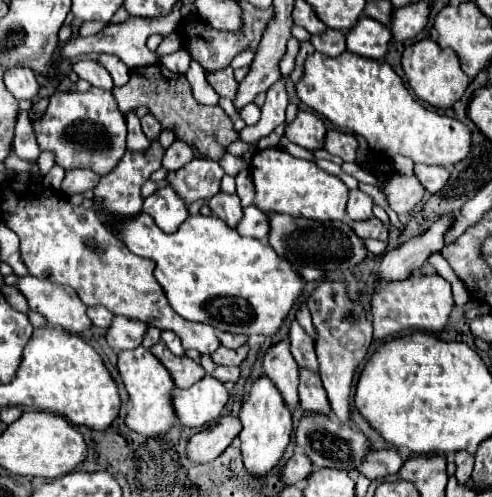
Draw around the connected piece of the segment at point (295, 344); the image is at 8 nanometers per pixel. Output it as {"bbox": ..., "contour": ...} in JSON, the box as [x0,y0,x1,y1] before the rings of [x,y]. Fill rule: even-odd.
{"bbox":[291,322,319,372],"contour":[[[293,322],[291,324],[291,354],[297,362],[299,368],[319,372],[319,362],[317,362],[317,352],[315,352],[315,342],[303,332],[303,328]]]}

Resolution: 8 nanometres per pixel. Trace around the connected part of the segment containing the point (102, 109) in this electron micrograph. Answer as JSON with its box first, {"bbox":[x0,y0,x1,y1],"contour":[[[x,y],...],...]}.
{"bbox":[33,88,127,176],"contour":[[[89,88],[87,92],[55,92],[45,114],[33,122],[33,132],[41,150],[55,154],[55,164],[65,170],[89,168],[99,176],[111,172],[123,154],[127,124],[109,90]]]}

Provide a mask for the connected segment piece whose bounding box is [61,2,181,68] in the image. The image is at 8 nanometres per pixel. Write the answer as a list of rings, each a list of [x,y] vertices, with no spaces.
[[[181,2],[175,6],[175,12],[171,12],[171,16],[161,16],[159,20],[135,20],[133,16],[129,20],[125,20],[123,24],[109,24],[105,26],[101,32],[93,34],[93,36],[87,36],[87,38],[71,38],[63,48],[61,48],[61,60],[71,60],[71,58],[77,58],[77,56],[91,56],[93,52],[95,54],[115,54],[119,56],[129,68],[139,68],[139,66],[147,66],[147,64],[153,64],[157,60],[157,54],[151,52],[145,42],[151,34],[171,34],[177,26],[177,22],[181,20],[179,16],[179,8],[181,8]]]

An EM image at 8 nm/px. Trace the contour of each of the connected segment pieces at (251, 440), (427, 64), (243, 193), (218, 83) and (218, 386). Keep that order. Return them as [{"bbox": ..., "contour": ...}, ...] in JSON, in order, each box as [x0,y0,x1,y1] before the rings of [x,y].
[{"bbox":[239,378,293,478],"contour":[[[259,378],[249,396],[243,402],[243,408],[239,412],[239,420],[243,424],[243,430],[239,432],[239,440],[241,440],[241,458],[245,464],[245,470],[253,476],[253,478],[265,478],[281,460],[281,456],[285,454],[289,442],[291,442],[291,432],[293,432],[293,420],[291,420],[291,412],[287,410],[279,390],[273,386],[271,380],[267,378]]]},{"bbox":[401,40,469,108],"contour":[[[419,40],[411,44],[401,58],[405,76],[409,80],[409,86],[413,88],[415,96],[435,108],[451,108],[469,86],[467,74],[459,66],[459,58],[449,48],[441,48],[433,40]]]},{"bbox":[235,168,255,206],"contour":[[[245,168],[243,172],[239,172],[235,176],[235,180],[237,180],[237,196],[241,198],[241,206],[251,206],[253,204],[253,196],[255,196],[255,188],[253,188],[249,170]]]},{"bbox":[207,68,237,100],"contour":[[[225,68],[225,70],[219,70],[215,74],[209,74],[207,76],[209,84],[215,88],[215,92],[221,96],[221,98],[229,98],[229,100],[235,100],[235,94],[237,94],[237,80],[233,78],[233,68]]]},{"bbox":[173,376,229,428],"contour":[[[205,376],[195,386],[187,390],[175,388],[173,404],[177,410],[177,420],[189,428],[201,428],[217,420],[229,400],[225,384],[217,378]]]}]

